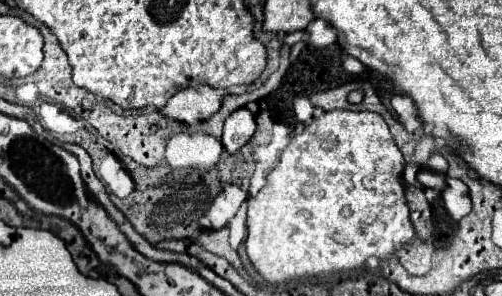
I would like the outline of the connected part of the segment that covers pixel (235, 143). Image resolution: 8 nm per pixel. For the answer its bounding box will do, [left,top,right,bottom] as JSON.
[223,107,255,153]

